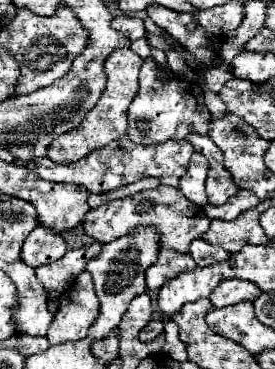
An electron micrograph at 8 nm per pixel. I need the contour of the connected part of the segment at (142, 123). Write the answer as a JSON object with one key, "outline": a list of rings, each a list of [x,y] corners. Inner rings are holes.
{"outline":[[[149,57],[139,73],[139,93],[131,101],[127,109],[127,137],[133,143],[155,145],[169,139],[185,139],[189,133],[205,135],[209,131],[211,113],[203,103],[203,91],[197,83],[187,83],[183,79],[171,79],[161,83],[161,75],[157,75],[157,67],[153,67],[153,59]]]}

